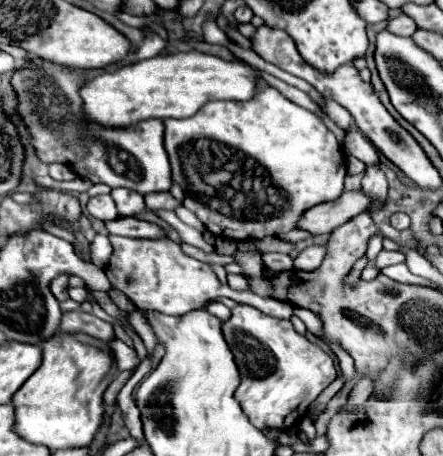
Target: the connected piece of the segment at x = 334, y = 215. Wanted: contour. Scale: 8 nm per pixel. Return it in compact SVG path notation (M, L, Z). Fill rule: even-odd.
M344 192L334 202L324 202L308 212L304 212L298 220L298 228L306 230L310 234L326 234L334 228L342 226L356 214L366 210L366 204L370 204L370 198L362 196L362 192Z

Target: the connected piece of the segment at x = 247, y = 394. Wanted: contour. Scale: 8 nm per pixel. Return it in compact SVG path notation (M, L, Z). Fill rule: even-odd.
M240 304L232 308L232 316L230 320L222 324L222 330L224 330L226 342L230 344L234 352L240 378L242 378L236 392L236 400L242 404L242 410L246 412L246 416L258 430L266 430L266 428L286 430L294 426L302 416L306 416L308 406L318 398L318 394L338 376L332 356L326 354L318 344L310 342L306 336L300 336L294 330L290 320L278 320L278 318L262 314L256 308Z

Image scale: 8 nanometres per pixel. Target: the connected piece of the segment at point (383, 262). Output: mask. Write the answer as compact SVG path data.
M382 250L376 258L376 266L378 268L384 268L384 266L390 266L390 264L398 264L398 262L404 262L406 256L402 252L388 252L388 250Z

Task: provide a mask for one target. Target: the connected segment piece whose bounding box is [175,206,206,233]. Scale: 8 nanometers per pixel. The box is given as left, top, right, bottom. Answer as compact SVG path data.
M180 206L175 210L176 215L178 218L184 222L185 224L196 228L198 231L203 233L206 229L204 225L200 222L200 220L196 217L194 213L189 211L184 206Z

